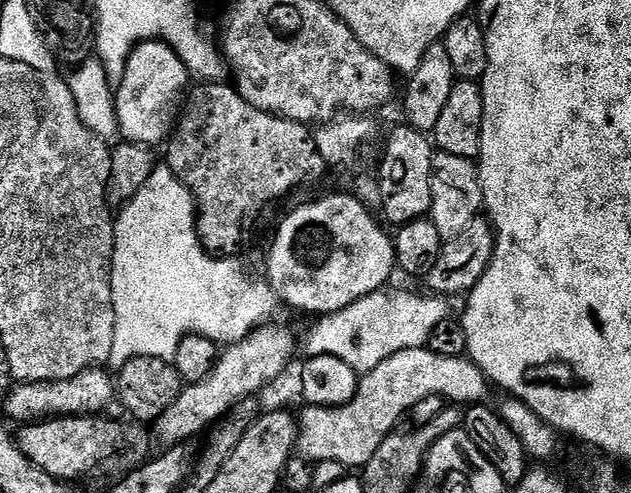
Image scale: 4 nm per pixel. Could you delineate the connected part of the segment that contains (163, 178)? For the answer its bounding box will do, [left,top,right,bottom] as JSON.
[110,166,276,370]

